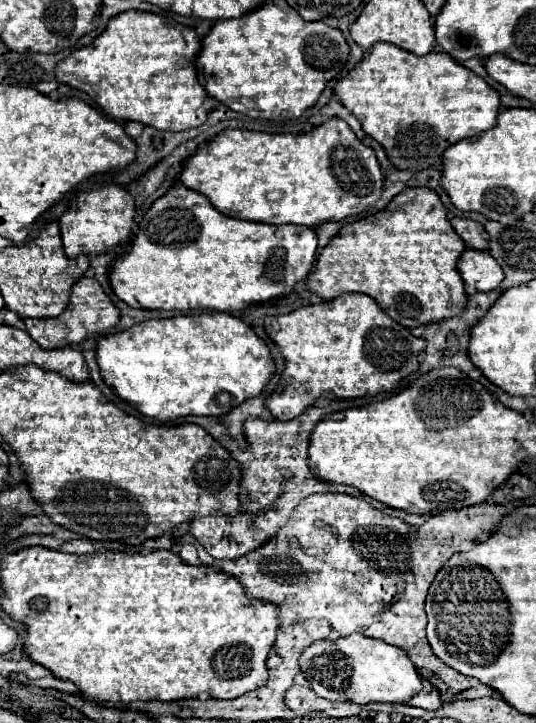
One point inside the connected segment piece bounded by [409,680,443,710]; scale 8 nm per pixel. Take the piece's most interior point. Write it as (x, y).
(429, 698)

